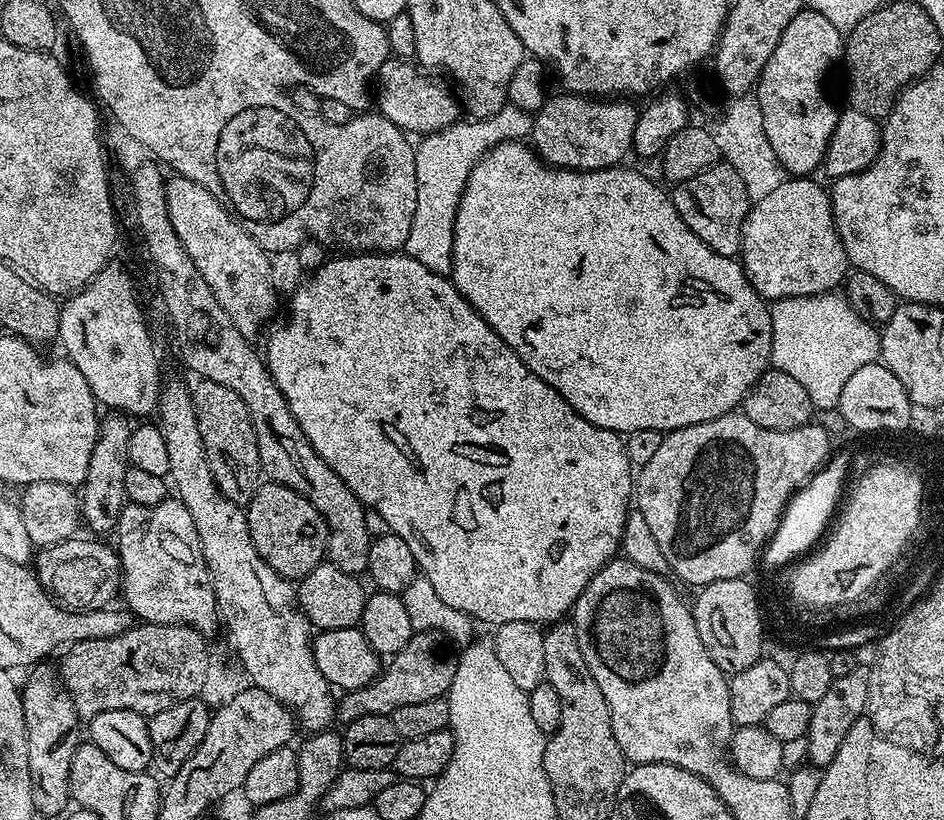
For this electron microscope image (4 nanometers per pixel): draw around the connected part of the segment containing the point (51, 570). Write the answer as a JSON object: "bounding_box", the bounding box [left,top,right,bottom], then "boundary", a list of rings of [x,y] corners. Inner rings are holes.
{"bounding_box":[34,538,122,612],"boundary":[[[73,538],[49,548],[40,548],[34,556],[34,571],[44,591],[49,593],[57,605],[69,612],[89,612],[95,608],[106,608],[117,599],[122,588],[120,557],[115,547],[99,544],[99,539],[80,540]]]}

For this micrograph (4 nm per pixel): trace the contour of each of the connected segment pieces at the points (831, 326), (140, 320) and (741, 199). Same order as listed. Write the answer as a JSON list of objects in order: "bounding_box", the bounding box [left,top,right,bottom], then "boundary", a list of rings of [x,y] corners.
[{"bounding_box":[769,292,880,411],"boundary":[[[831,292],[777,300],[769,312],[771,365],[805,387],[815,411],[837,409],[847,379],[855,370],[875,363],[880,357],[879,331],[854,311],[842,294]]]},{"bounding_box":[58,260,160,418],"boundary":[[[109,260],[85,288],[60,304],[58,344],[64,347],[66,359],[82,370],[82,378],[103,407],[128,418],[148,418],[160,402],[160,362],[136,297],[136,284],[118,260]]]},{"bounding_box":[670,162,750,258],"boundary":[[[718,162],[702,174],[683,180],[671,189],[670,195],[682,222],[686,222],[710,250],[733,258],[741,255],[740,243],[744,237],[744,219],[748,217],[750,197],[742,178],[729,163]]]}]

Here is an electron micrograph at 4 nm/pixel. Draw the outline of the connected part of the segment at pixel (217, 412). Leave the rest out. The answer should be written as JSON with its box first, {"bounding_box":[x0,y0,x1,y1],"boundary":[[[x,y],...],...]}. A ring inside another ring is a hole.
{"bounding_box":[190,378,262,506],"boundary":[[[203,378],[195,382],[197,384],[193,383],[190,391],[210,474],[214,474],[214,482],[224,497],[235,504],[247,506],[262,483],[258,438],[250,422],[250,410],[246,410],[246,402],[242,402],[242,398],[238,398],[238,394],[227,386]]]}

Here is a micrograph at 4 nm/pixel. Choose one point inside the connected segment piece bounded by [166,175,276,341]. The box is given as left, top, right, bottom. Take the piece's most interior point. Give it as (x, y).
(236, 268)

